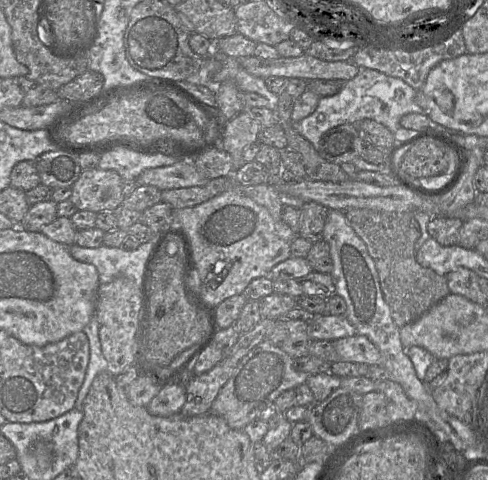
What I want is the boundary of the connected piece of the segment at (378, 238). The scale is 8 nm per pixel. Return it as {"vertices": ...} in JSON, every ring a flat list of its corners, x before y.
{"vertices":[[369,209,344,212,349,225,366,245,379,276,384,300,399,328,415,321,450,294,446,276,422,267,416,261,414,246,421,232,414,218,415,212,380,212]]}

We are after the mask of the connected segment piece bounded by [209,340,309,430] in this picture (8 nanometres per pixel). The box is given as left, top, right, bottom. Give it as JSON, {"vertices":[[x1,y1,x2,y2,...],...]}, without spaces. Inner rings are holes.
{"vertices":[[269,340,251,349,237,364,229,380,221,388,209,413,222,417,228,426,243,430,259,413,285,390,306,383,309,374,294,368,294,359]]}

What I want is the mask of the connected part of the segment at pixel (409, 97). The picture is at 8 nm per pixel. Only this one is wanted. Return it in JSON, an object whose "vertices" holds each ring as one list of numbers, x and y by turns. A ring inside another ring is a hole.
{"vertices":[[360,69,359,73,343,84,335,95,320,97,316,110,308,117,294,123,294,128,313,146,318,145,329,130,343,124,359,124,371,119,395,133,401,126,401,118,409,113,424,113,416,103,417,90,403,80,372,69]]}

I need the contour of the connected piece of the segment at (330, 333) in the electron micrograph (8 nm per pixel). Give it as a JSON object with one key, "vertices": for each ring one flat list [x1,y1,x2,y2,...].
{"vertices":[[345,315,313,316,307,327,307,334,311,341,329,340,356,335,355,327]]}

